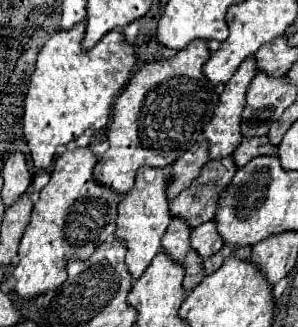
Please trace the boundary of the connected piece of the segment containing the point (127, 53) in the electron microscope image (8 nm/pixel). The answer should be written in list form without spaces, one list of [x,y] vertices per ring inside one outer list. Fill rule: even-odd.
[[[85,21],[67,31],[57,31],[39,51],[29,81],[23,111],[23,133],[37,169],[49,169],[59,145],[77,139],[85,129],[107,125],[115,97],[127,85],[137,65],[135,45],[125,41],[121,29],[109,31],[93,49],[83,49]],[[73,125],[77,127],[73,133]]]

